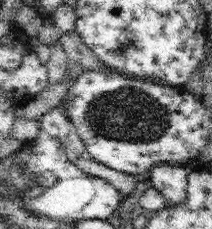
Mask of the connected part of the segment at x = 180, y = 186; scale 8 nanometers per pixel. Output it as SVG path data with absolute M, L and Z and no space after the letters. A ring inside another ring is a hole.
M160 163L152 167L147 175L168 204L181 204L187 198L188 174L186 166Z

